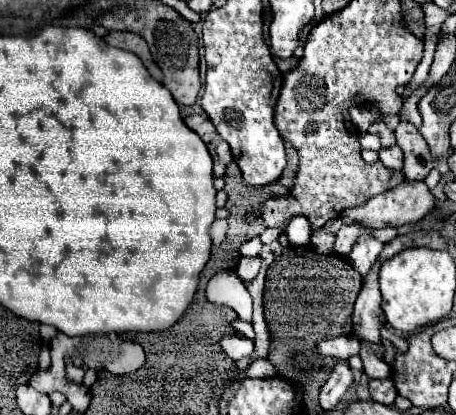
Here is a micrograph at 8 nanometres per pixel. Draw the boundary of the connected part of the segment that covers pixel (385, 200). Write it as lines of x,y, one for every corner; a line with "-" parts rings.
416,181
416,183
400,183
398,187
376,195
374,199
366,201
364,205
352,207
350,211
342,213
342,223
350,225
350,223
364,223
368,227
374,229
382,229
382,227
400,227
400,225
408,225
408,223
418,223
424,215
428,215
434,209
434,197
430,193
430,189
426,187
424,181

